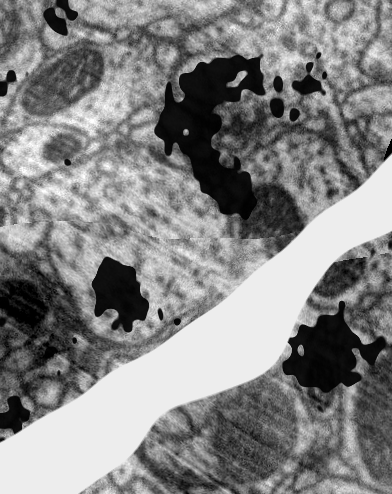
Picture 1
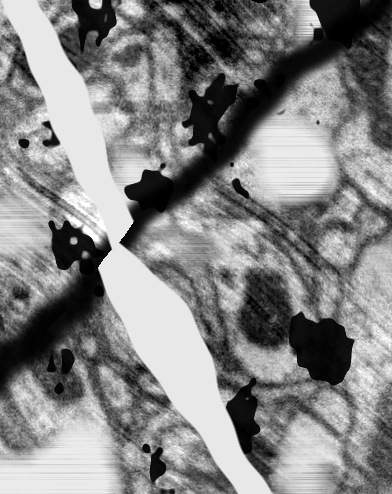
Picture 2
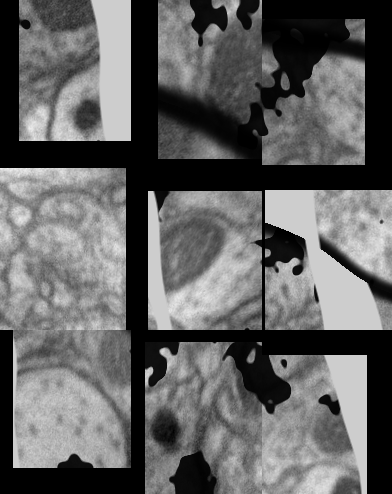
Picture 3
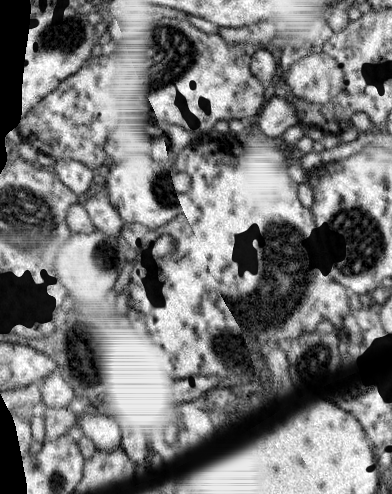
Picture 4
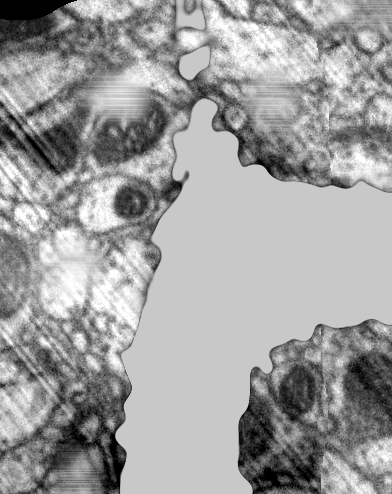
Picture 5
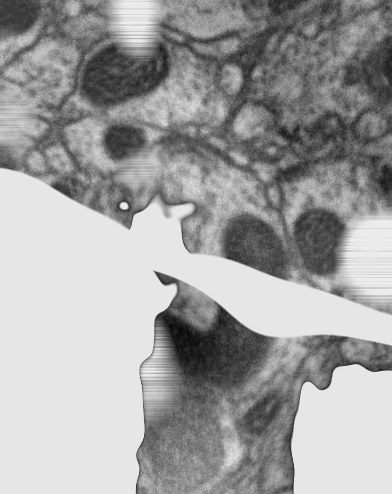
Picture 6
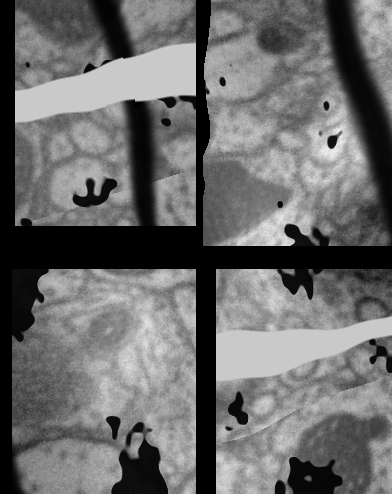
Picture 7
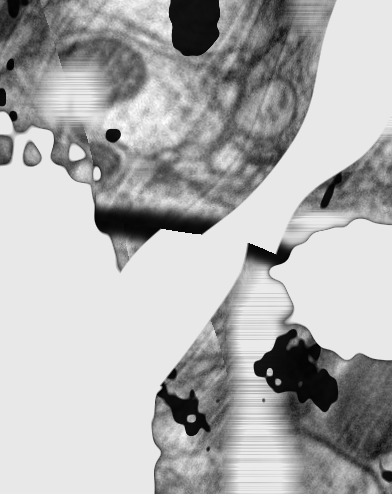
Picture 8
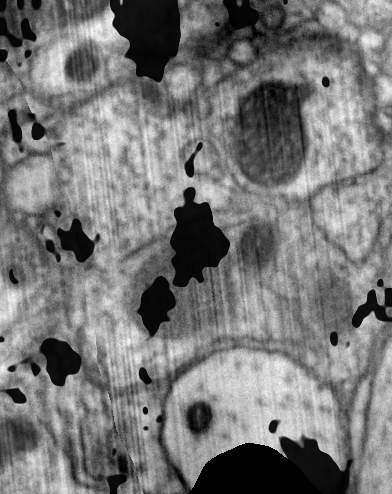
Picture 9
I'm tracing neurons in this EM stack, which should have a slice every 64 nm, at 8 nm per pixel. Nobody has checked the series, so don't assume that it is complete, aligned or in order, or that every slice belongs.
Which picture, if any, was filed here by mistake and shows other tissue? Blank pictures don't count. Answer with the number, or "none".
2

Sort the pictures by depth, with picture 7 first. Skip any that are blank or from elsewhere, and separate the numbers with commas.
7, 9, 5, 3, 1, 8, 4, 6

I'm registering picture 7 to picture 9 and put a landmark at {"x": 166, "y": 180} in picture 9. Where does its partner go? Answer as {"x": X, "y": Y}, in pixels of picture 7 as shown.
{"x": 387, "y": 6}

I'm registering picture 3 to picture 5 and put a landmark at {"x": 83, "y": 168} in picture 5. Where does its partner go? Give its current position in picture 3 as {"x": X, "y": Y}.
{"x": 307, "y": 451}

